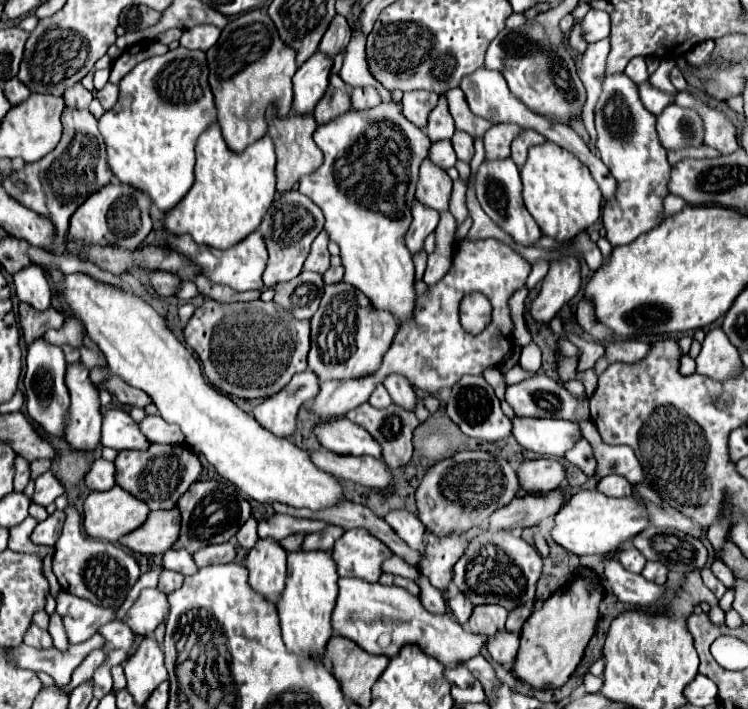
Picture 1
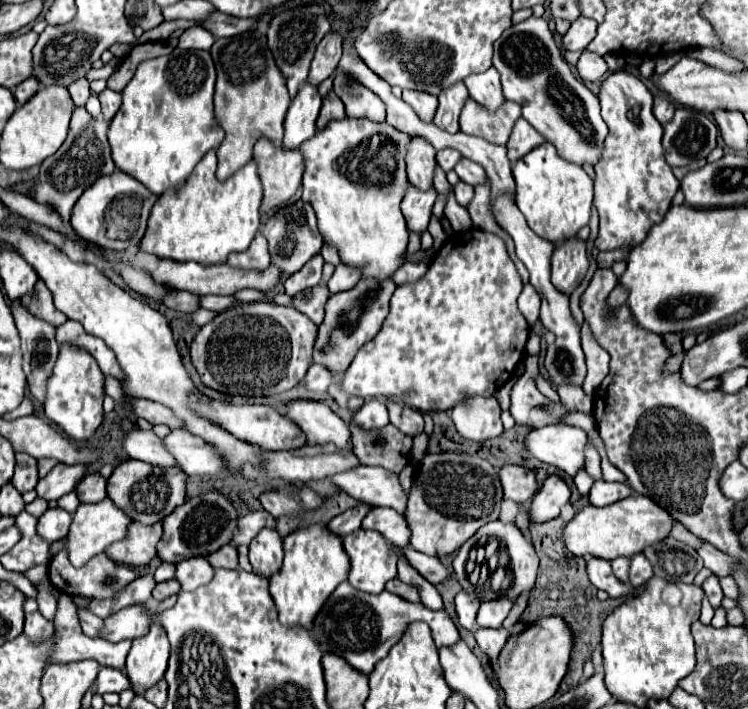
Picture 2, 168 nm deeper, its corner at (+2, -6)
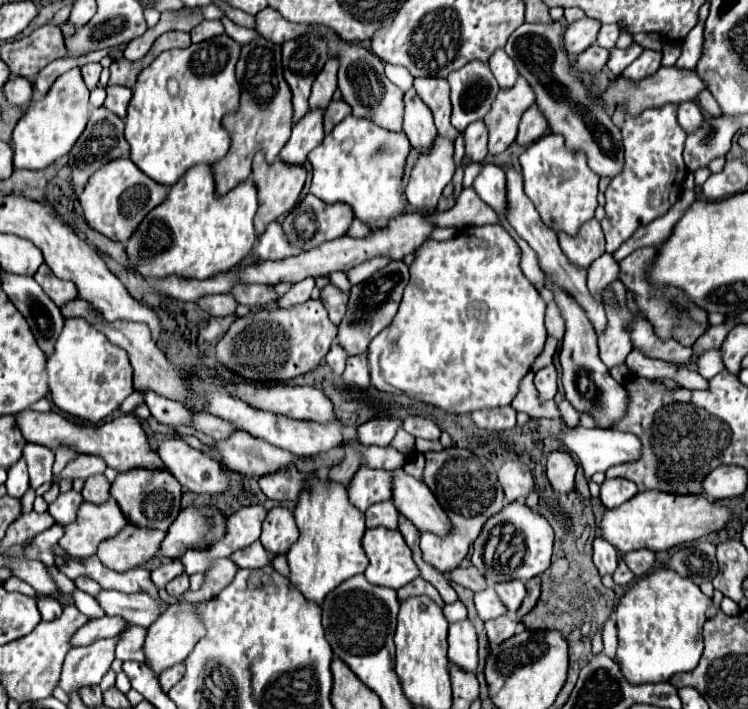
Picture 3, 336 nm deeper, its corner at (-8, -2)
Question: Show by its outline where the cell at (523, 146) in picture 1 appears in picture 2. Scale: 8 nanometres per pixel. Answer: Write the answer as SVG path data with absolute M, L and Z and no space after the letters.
M520 118L514 124L512 136L510 136L508 144L506 144L508 160L514 164L514 162L518 162L522 156L526 156L530 150L534 150L540 144L544 144L544 138L540 134L536 134L536 130L532 130L532 126L528 126L528 122L524 118Z

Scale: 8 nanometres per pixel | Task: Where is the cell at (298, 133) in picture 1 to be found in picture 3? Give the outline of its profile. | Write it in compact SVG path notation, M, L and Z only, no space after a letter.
M258 152L252 160L250 178L256 182L256 190L258 190L258 214L254 216L254 228L256 228L256 236L262 236L270 222L278 220L298 204L298 198L306 180L306 170L304 166L288 166L280 160L276 160L274 164L268 164L264 160L264 154Z

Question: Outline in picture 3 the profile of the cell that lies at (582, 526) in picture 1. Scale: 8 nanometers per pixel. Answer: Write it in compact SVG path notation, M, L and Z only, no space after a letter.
M638 492L634 498L630 498L616 510L606 510L600 530L602 530L602 538L606 538L612 546L620 548L624 554L640 548L658 552L658 550L670 550L672 546L720 532L728 526L730 520L732 520L732 510L706 496Z

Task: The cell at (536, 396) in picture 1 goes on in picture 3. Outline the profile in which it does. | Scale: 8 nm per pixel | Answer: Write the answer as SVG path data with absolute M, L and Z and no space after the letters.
M550 364L550 366L536 372L534 384L536 384L536 390L538 390L542 400L552 400L554 398L554 394L556 394L556 378L558 378L558 372L556 372L554 364Z

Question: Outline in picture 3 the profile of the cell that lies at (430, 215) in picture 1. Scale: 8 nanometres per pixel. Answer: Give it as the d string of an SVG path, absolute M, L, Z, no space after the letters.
M438 136L432 150L422 154L414 164L406 186L406 200L416 210L434 210L444 186L452 180L454 170L454 144L450 138Z

